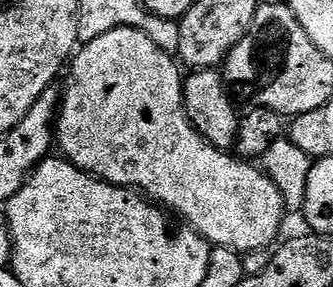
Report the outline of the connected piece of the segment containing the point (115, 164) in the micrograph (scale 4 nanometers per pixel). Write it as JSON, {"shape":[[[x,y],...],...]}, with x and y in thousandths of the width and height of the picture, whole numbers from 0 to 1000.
{"shape":[[[351,98],[333,105],[327,115],[300,118],[279,143],[261,143],[240,157],[237,178],[216,199],[213,220],[201,237],[201,265],[207,251],[207,282],[198,286],[195,307],[189,303],[189,331],[183,341],[183,359],[171,380],[171,411],[165,422],[165,502],[177,519],[183,512],[180,540],[192,547],[192,554],[204,557],[210,571],[225,575],[231,585],[243,585],[249,596],[264,599],[273,613],[288,613],[297,627],[312,627],[318,641],[354,641],[363,655],[393,655],[408,662],[414,672],[432,676],[450,700],[468,704],[486,728],[505,732],[511,725],[514,735],[523,739],[532,753],[547,753],[550,763],[559,767],[565,791],[598,812],[604,822],[616,826],[619,836],[628,840],[631,854],[649,857],[655,864],[691,864],[694,871],[706,871],[709,878],[727,885],[766,882],[778,875],[784,864],[811,861],[829,840],[832,819],[838,815],[841,774],[853,763],[862,735],[853,711],[853,690],[844,686],[838,662],[829,655],[826,634],[814,627],[805,606],[787,592],[769,568],[739,564],[709,540],[691,537],[685,526],[640,516],[610,484],[604,470],[595,467],[586,449],[574,439],[574,425],[562,411],[562,397],[556,394],[556,310],[550,303],[550,251],[538,233],[535,213],[523,206],[517,192],[505,181],[492,181],[489,171],[480,171],[477,160],[465,153],[441,125],[435,115],[423,115],[417,105],[405,98]]]}

